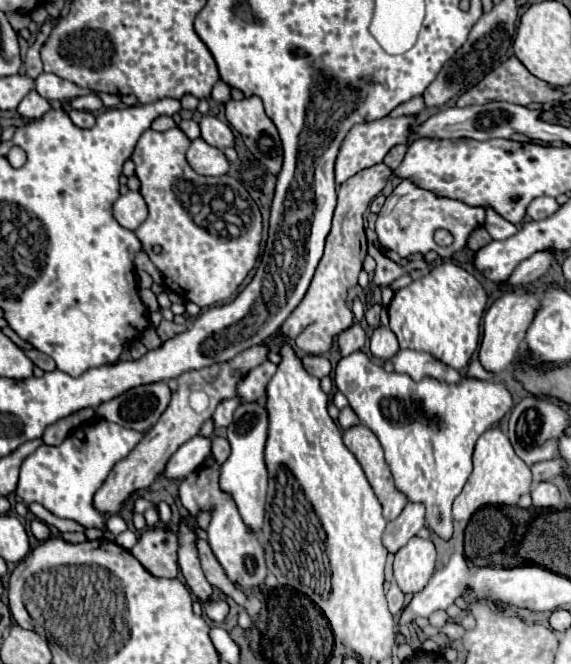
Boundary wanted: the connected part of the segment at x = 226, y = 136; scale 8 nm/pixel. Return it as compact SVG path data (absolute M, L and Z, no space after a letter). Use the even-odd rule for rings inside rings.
M204 115L200 119L200 129L202 129L202 139L212 145L212 147L218 147L218 149L224 149L224 147L230 147L234 145L234 135L232 135L232 129L222 123L220 119L216 117L210 117L210 115Z

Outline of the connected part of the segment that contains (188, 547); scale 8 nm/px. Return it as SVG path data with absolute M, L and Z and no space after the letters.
M182 521L178 525L178 545L180 545L178 563L180 563L180 571L182 571L188 587L200 601L208 601L212 595L212 585L206 581L202 567L200 567L200 559L198 559L198 551L196 551L196 535Z

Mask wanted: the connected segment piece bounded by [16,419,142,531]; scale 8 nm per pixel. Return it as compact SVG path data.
M96 419L84 423L78 429L72 429L70 435L58 447L42 445L34 455L28 455L20 469L20 481L16 495L30 505L32 501L44 505L50 513L62 519L72 519L86 529L106 529L106 517L94 507L94 493L110 473L110 469L124 459L136 443L142 439L142 433L118 427L116 423Z

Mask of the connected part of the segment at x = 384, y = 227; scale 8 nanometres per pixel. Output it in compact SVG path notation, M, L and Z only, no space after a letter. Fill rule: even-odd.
M404 179L386 199L376 221L376 233L380 243L394 249L400 257L410 257L414 253L426 255L428 251L436 251L442 259L450 259L466 245L468 235L484 223L484 215L486 213L480 207L466 207L464 203L458 203L454 199L438 199L436 195L430 195L430 191L422 191L420 187L414 187L414 183ZM438 229L452 233L454 243L450 247L440 247L434 243L434 233Z

